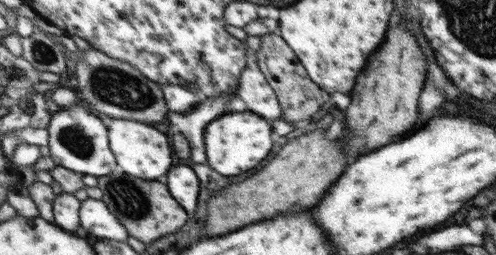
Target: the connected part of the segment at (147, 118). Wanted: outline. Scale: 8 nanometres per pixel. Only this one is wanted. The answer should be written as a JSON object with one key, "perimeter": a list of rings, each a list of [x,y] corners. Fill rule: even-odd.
{"perimeter":[[[97,49],[84,53],[75,52],[77,59],[76,76],[79,95],[84,97],[89,105],[99,114],[105,113],[112,119],[133,119],[145,123],[161,123],[170,116],[170,109],[166,102],[162,85],[145,77],[137,67],[129,65],[127,61],[114,59]]]}

